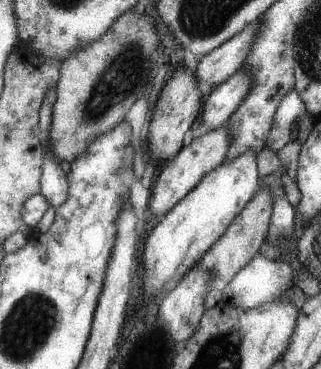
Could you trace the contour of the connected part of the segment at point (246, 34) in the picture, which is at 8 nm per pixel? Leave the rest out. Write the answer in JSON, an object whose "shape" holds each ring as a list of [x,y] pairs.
{"shape":[[[260,19],[251,22],[241,32],[199,58],[194,71],[197,79],[213,89],[239,70],[249,53],[259,22]]]}

